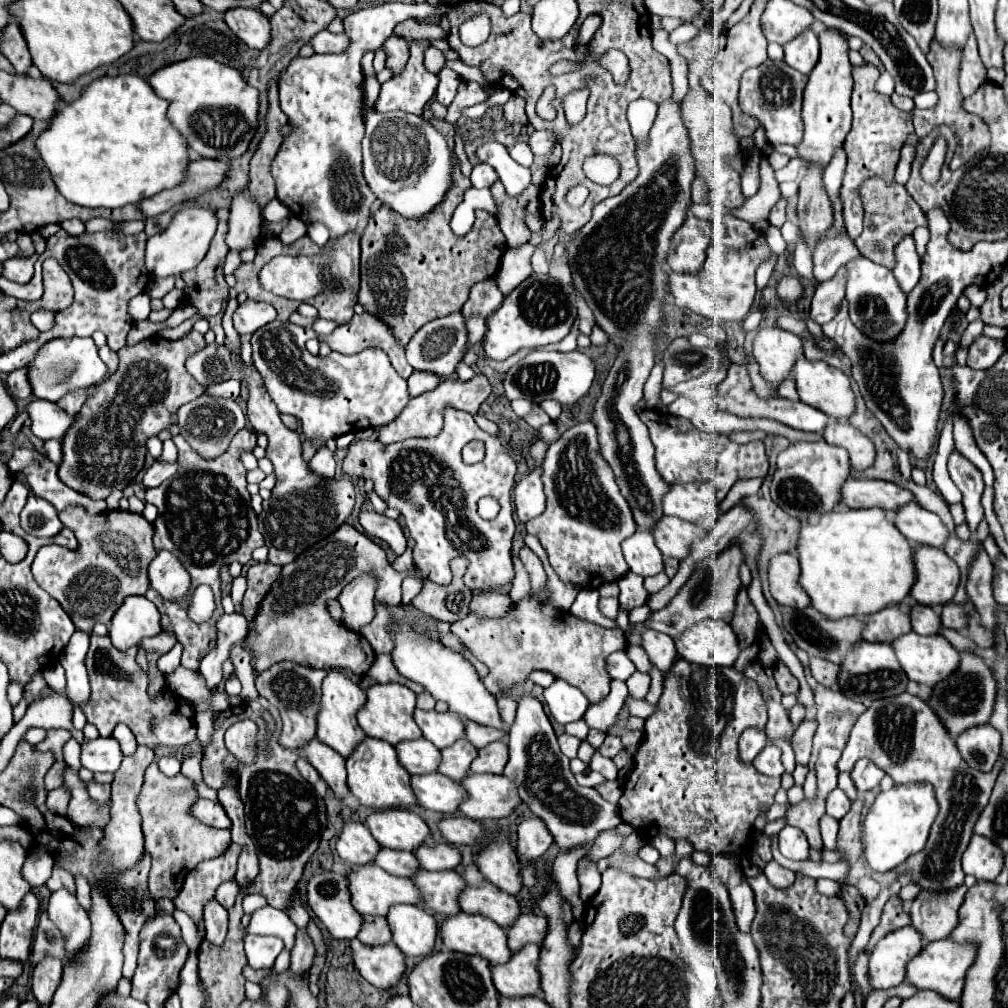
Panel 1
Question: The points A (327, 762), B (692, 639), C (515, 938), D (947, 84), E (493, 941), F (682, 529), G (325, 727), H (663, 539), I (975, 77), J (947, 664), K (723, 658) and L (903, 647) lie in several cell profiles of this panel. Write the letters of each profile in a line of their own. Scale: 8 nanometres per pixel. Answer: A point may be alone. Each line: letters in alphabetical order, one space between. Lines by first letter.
A
B K
C
D
E
F H
G
I
J L

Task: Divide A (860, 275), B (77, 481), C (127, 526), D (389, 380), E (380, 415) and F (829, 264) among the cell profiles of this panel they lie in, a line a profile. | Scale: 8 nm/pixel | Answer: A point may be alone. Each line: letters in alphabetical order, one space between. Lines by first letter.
A
B
C
D E
F

